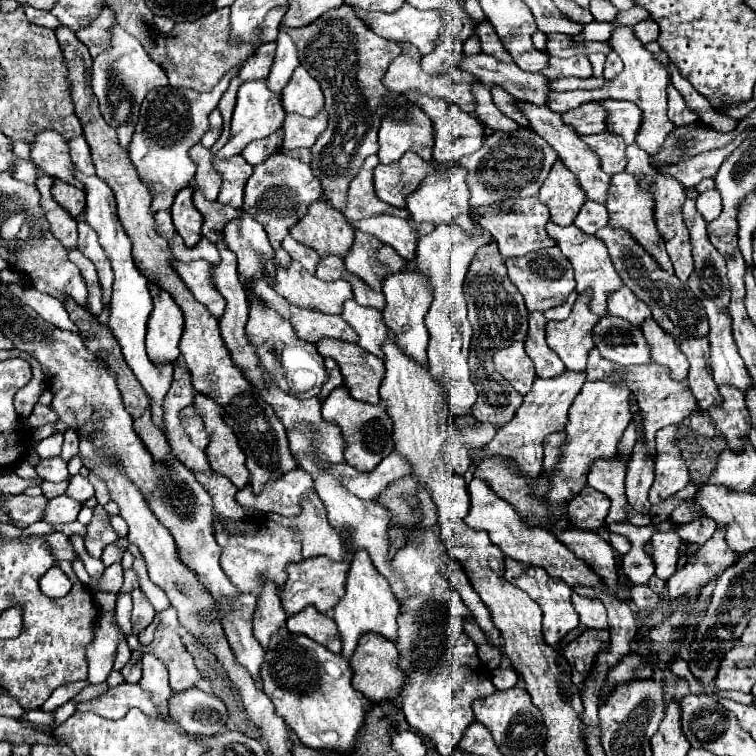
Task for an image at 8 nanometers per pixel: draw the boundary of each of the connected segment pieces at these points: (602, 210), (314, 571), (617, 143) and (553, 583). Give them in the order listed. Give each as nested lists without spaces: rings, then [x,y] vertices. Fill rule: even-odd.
[[[586,201],[580,209],[580,213],[576,215],[574,221],[576,227],[580,227],[584,233],[596,233],[600,227],[608,225],[608,209],[604,203],[596,203],[596,201]]]
[[[326,557],[304,559],[302,565],[288,565],[288,581],[286,581],[284,589],[280,589],[282,609],[288,615],[296,615],[304,607],[312,605],[320,613],[328,613],[344,597],[344,585],[346,585],[348,567],[350,565],[344,565],[344,563],[330,563]]]
[[[604,131],[598,135],[584,137],[584,141],[600,157],[602,169],[606,173],[616,175],[616,173],[622,173],[626,169],[626,153],[624,153],[626,145],[624,145],[624,139],[620,135]]]
[[[532,567],[528,573],[524,571],[520,577],[522,585],[518,587],[524,589],[540,605],[544,613],[544,639],[548,641],[548,645],[556,647],[560,637],[564,637],[578,625],[578,615],[574,613],[568,585],[556,577],[548,577],[548,573],[542,567]]]

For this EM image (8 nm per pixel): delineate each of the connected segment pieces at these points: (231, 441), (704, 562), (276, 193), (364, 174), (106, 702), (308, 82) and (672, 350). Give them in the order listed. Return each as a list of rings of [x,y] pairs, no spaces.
[[[194,393],[194,397],[194,407],[204,417],[204,427],[210,433],[210,445],[206,449],[210,467],[216,473],[228,477],[236,489],[244,489],[244,485],[248,485],[250,473],[244,465],[246,457],[236,441],[236,435],[224,423],[224,419],[220,417],[220,407],[210,397],[204,397],[200,393]]]
[[[718,527],[712,539],[700,547],[696,559],[692,563],[686,563],[684,569],[676,571],[672,579],[668,579],[670,601],[678,601],[682,595],[702,589],[718,577],[718,571],[732,567],[736,559],[736,551],[726,543],[726,529]]]
[[[274,153],[270,155],[264,163],[254,165],[254,173],[246,183],[246,193],[244,193],[244,209],[248,209],[248,213],[252,213],[252,217],[258,217],[258,221],[264,225],[270,245],[274,247],[276,259],[284,261],[284,265],[288,265],[288,261],[292,261],[288,257],[288,253],[284,253],[284,249],[280,247],[280,241],[288,235],[288,229],[304,215],[304,209],[320,199],[322,195],[322,183],[320,179],[312,173],[312,167],[292,159],[284,153]]]
[[[378,155],[366,157],[358,175],[350,181],[348,195],[346,195],[346,207],[340,211],[344,217],[348,217],[348,221],[358,221],[360,217],[370,217],[376,213],[400,213],[400,217],[408,217],[406,209],[384,205],[384,201],[374,197],[376,193],[372,185],[372,171],[378,163],[380,163]]]
[[[130,683],[112,687],[92,701],[78,703],[78,711],[92,711],[106,719],[122,719],[132,707],[138,707],[146,717],[160,717],[158,705],[154,703],[152,695],[144,693],[140,685]]]
[[[298,65],[292,79],[282,91],[282,105],[286,113],[298,113],[304,117],[314,117],[324,107],[324,97],[320,85],[310,77],[310,73]]]
[[[652,317],[644,319],[642,333],[644,333],[644,337],[646,337],[648,345],[650,345],[652,361],[670,367],[672,377],[676,377],[676,379],[686,377],[688,361],[686,361],[684,353],[680,351],[678,343],[672,339],[672,335],[668,335],[660,325],[656,325],[656,321]]]

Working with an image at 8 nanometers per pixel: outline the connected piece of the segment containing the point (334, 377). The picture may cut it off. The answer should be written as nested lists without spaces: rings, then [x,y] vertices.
[[[326,359],[324,361],[326,363],[326,369],[328,369],[328,381],[322,385],[322,391],[320,391],[320,395],[318,395],[318,399],[320,401],[324,401],[328,395],[330,395],[330,391],[334,391],[336,387],[340,387],[344,381],[342,381],[342,377],[340,377],[340,369],[338,369],[338,365],[336,365],[336,361],[332,361],[332,359]]]

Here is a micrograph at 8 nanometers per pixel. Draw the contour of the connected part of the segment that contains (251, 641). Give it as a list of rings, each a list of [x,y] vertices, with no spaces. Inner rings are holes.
[[[244,595],[244,613],[236,617],[236,621],[224,621],[226,639],[230,643],[230,649],[236,657],[236,663],[248,669],[254,683],[260,685],[260,669],[264,663],[264,649],[260,649],[260,643],[252,637],[252,611],[256,607],[256,597]]]

